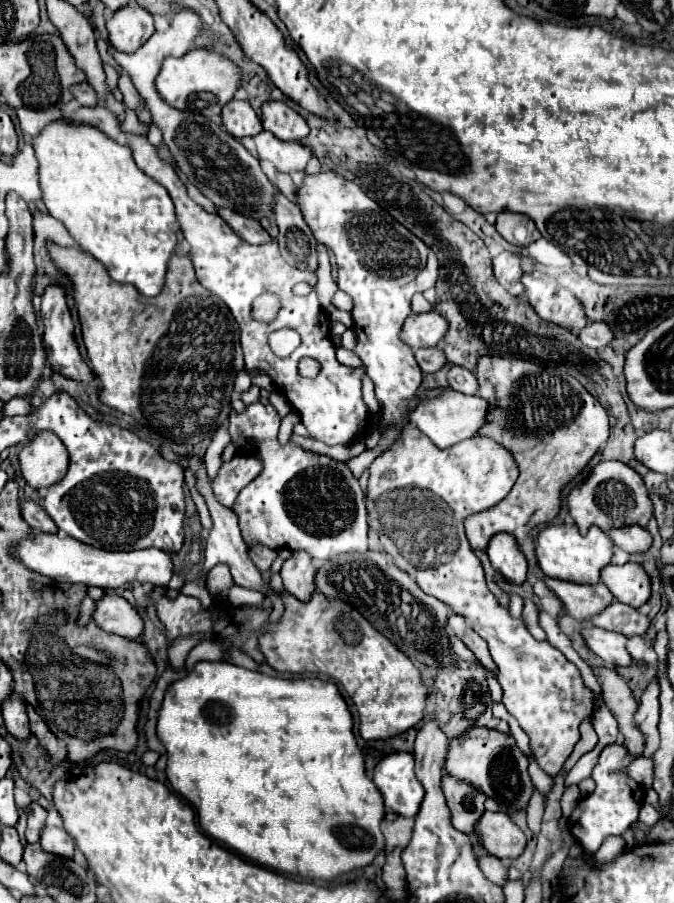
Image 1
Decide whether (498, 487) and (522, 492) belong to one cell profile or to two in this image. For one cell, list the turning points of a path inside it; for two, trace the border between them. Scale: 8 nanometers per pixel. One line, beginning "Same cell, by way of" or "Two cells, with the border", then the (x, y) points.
Two cells, with the border (470, 515), (496, 507), (515, 486), (519, 470), (511, 452), (507, 451), (507, 449)

